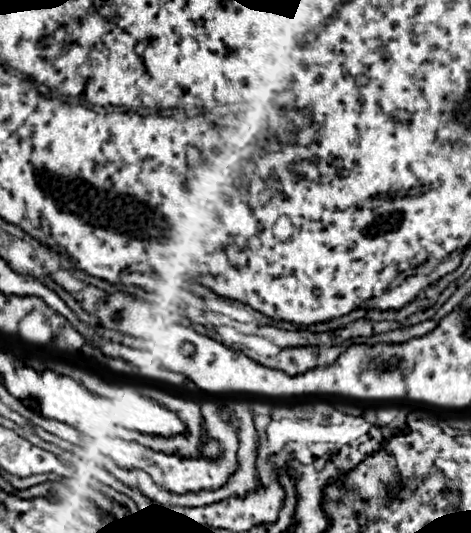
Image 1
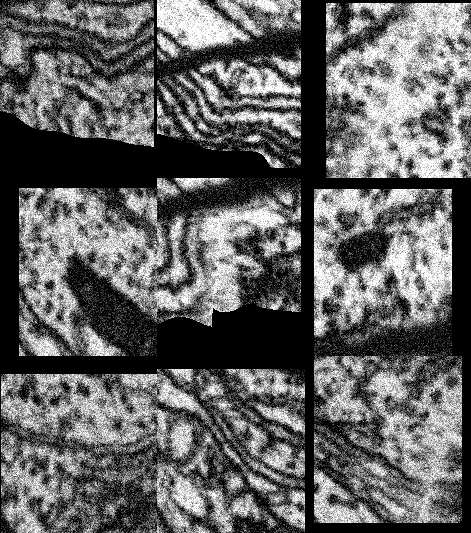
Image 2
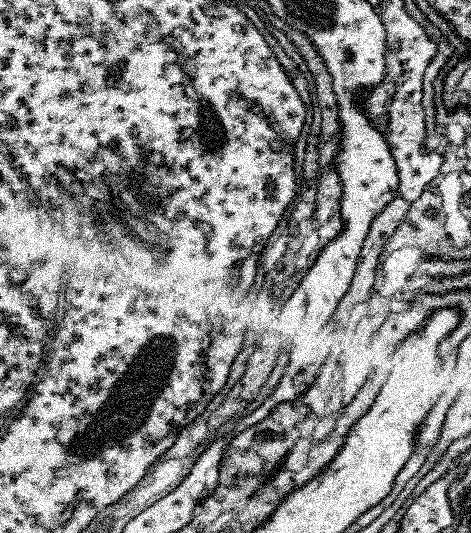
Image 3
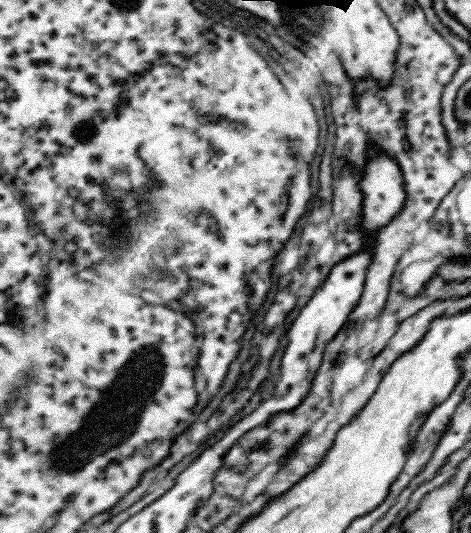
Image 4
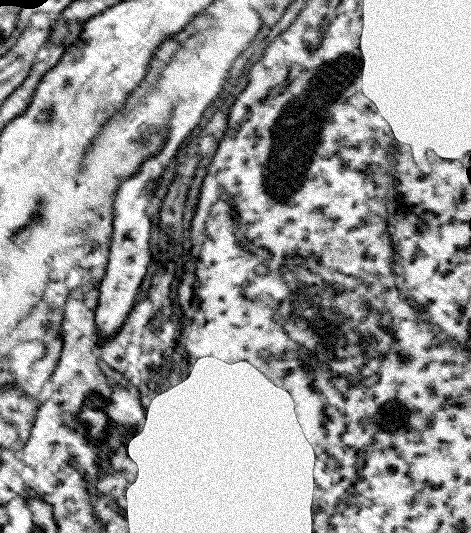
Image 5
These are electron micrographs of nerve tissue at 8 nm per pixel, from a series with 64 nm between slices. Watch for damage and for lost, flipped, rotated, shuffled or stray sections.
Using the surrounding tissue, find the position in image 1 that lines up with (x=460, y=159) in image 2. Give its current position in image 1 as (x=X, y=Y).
(x=435, y=149)

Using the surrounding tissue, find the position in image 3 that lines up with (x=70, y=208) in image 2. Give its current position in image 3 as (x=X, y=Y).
(x=28, y=455)

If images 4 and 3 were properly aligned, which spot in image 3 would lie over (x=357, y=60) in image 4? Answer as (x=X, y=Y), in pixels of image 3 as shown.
(x=343, y=46)

